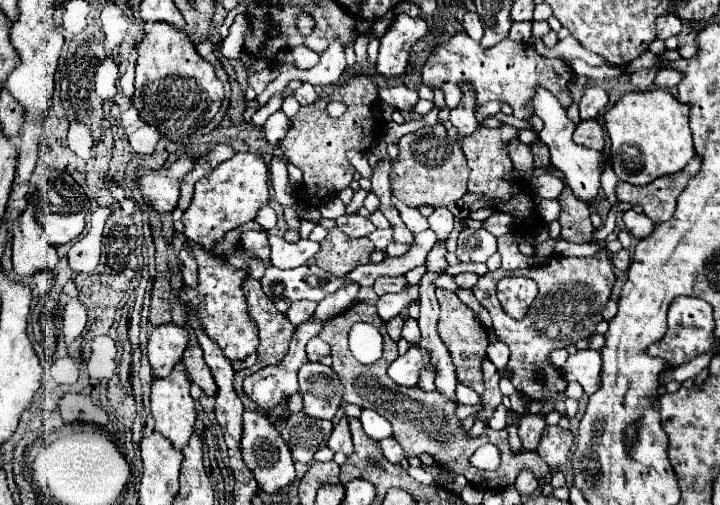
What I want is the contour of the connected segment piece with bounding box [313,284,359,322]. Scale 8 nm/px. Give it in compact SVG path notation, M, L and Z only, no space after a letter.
M345 284L341 290L337 290L335 294L327 296L325 300L319 302L313 318L327 322L327 320L339 316L357 300L357 290L359 290L359 284Z

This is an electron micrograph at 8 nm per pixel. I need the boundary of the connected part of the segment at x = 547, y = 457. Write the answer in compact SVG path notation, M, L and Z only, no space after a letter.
M547 426L537 446L537 454L551 466L551 470L561 470L569 462L573 444L575 436L571 430L565 430L561 426Z

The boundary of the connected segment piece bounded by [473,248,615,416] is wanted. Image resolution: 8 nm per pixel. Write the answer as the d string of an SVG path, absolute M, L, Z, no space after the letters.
M603 248L591 258L569 258L569 256L555 254L547 260L547 264L517 270L515 274L529 276L539 286L537 298L533 300L525 318L521 320L511 318L501 308L495 296L495 286L499 278L511 276L511 274L513 272L507 272L503 268L495 272L487 272L485 276L479 278L479 282L473 288L475 298L489 310L493 318L493 330L497 332L499 340L505 342L511 350L509 370L507 374L501 374L501 376L511 378L513 386L525 396L529 396L531 400L541 400L541 402L553 400L555 410L559 410L565 416L563 390L565 390L567 380L563 378L559 368L555 368L549 362L549 352L555 348L565 348L567 344L575 344L577 340L595 334L597 324L603 320L601 314L603 314L605 304L609 302L611 288L615 284L615 270L609 260L609 252Z

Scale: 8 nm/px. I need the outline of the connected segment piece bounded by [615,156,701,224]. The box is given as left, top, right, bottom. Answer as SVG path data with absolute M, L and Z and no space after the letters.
M693 156L693 160L675 176L661 176L647 186L631 186L625 182L619 182L615 188L615 194L621 202L641 206L643 214L651 218L653 224L661 224L671 220L675 212L677 196L683 192L689 178L695 176L699 168L701 168L701 158Z

